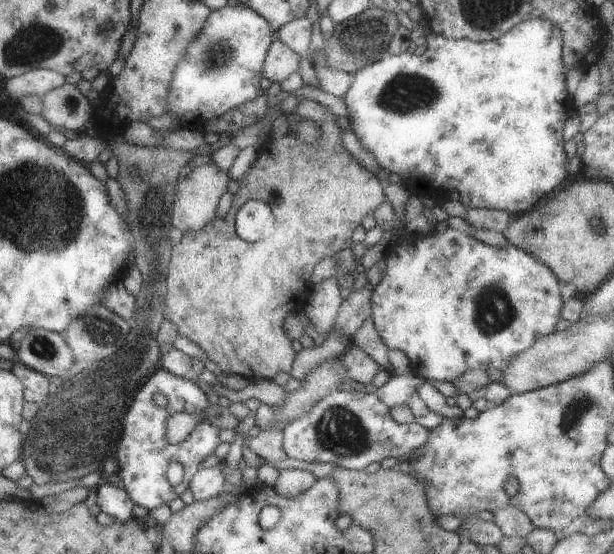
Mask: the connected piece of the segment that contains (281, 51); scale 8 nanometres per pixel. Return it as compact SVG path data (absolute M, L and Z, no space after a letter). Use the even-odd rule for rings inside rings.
M275 38L269 46L263 67L262 76L274 82L283 82L294 71L299 71L299 60L302 56L293 52Z

